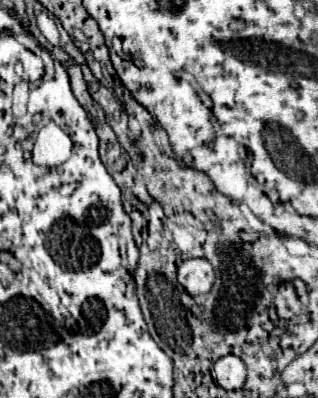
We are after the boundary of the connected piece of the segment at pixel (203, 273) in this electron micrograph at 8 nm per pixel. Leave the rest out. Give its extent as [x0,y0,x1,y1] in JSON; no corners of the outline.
[178,258,214,296]

